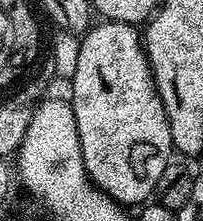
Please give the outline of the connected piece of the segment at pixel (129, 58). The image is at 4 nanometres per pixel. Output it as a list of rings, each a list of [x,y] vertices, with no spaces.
[[[101,21],[101,24],[90,26],[89,30],[80,36],[79,42],[81,48],[79,49],[79,61],[75,65],[75,73],[71,80],[73,86],[73,95],[71,94],[71,102],[73,105],[73,112],[75,113],[75,125],[79,129],[79,145],[83,153],[83,165],[87,169],[89,179],[95,187],[101,190],[105,195],[111,196],[115,202],[122,205],[130,205],[129,203],[137,203],[141,205],[152,196],[155,189],[155,181],[159,181],[163,169],[171,161],[169,154],[174,154],[175,148],[171,141],[171,129],[169,122],[165,116],[163,109],[163,101],[157,92],[157,86],[153,80],[153,68],[149,65],[149,59],[145,56],[145,44],[143,42],[143,35],[140,30],[132,23],[114,23],[112,21]]]

